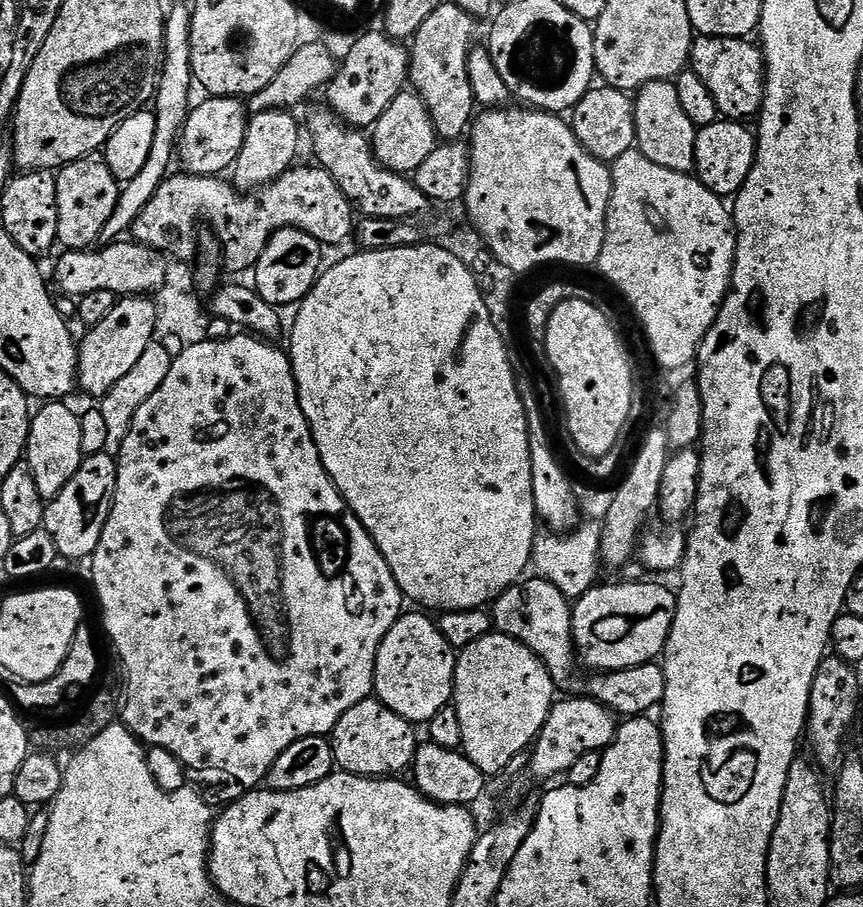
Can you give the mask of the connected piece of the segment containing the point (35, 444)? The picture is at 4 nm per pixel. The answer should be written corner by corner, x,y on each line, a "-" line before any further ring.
48,402
43,405
40,413
31,417
28,425
28,447
26,462
32,467
34,482
38,482
38,494
44,501
53,500
62,494
62,486
74,478
85,458
82,450
82,426
80,416
64,402

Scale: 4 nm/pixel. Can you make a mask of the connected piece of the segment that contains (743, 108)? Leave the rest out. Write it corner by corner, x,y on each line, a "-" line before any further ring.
701,36
692,41
691,71
706,82
721,117
748,122
764,107
764,53
751,39
739,36

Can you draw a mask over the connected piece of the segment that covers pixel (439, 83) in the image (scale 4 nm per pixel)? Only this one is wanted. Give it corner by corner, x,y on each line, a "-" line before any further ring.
445,2
422,22
410,41
410,84
423,98
436,126
436,135
444,142
465,139
473,123
472,108
477,107
474,90
470,86
468,59
477,39
477,21
466,10

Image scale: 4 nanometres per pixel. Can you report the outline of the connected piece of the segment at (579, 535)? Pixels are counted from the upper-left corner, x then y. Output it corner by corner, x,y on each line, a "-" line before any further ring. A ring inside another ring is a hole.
596,519
578,524
571,532
557,534
540,532
536,535
535,546
532,548
532,566
541,579
548,580
562,590
569,600
580,599
599,581
598,574
602,569
600,559
601,530
603,525

